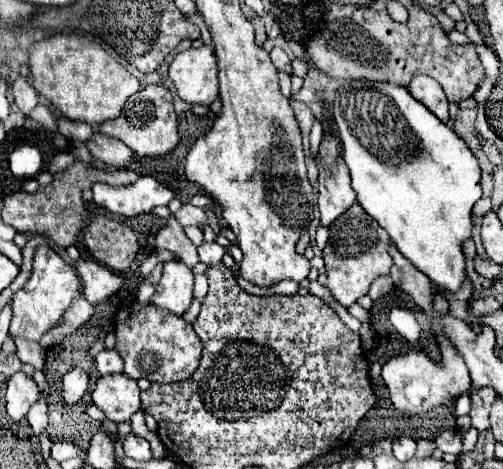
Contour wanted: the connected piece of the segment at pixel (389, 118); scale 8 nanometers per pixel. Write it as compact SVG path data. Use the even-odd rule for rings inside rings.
M354 80L346 86L340 86L334 100L334 122L342 138L342 158L350 170L356 200L390 234L392 244L404 258L408 258L440 290L452 294L458 292L466 278L466 254L462 244L472 238L472 206L482 198L478 158L450 126L440 122L402 86L368 80ZM402 122L408 124L404 132L412 132L408 140L418 146L418 154L412 158L402 156L402 138L398 136L402 134Z

